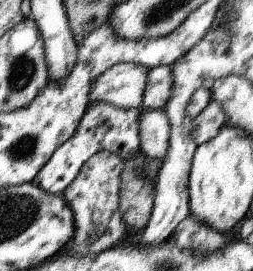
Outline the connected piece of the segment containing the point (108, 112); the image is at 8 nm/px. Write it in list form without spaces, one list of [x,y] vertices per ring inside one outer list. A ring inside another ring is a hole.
[[[103,101],[88,105],[83,117],[79,119],[75,133],[55,150],[49,161],[41,167],[33,183],[50,194],[61,195],[73,183],[73,180],[81,171],[83,163],[91,155],[106,149],[109,153],[120,155],[121,159],[131,159],[135,153],[141,153],[141,145],[139,145],[141,108],[140,106],[123,109],[123,107],[115,107],[111,103],[103,103]]]

